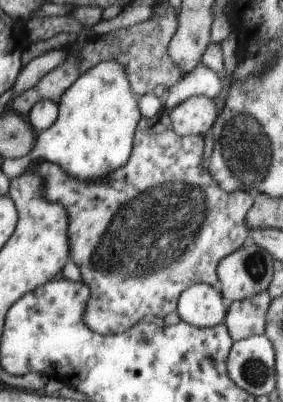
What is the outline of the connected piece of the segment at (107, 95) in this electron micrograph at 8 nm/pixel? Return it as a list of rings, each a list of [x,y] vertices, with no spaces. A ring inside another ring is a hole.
[[[118,60],[98,62],[62,95],[56,122],[38,135],[30,157],[50,162],[80,181],[108,179],[130,159],[141,119],[138,101]]]

